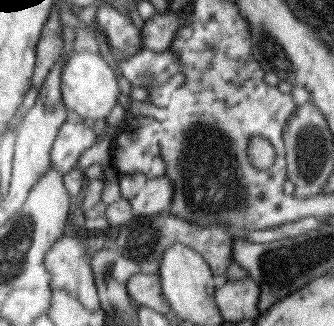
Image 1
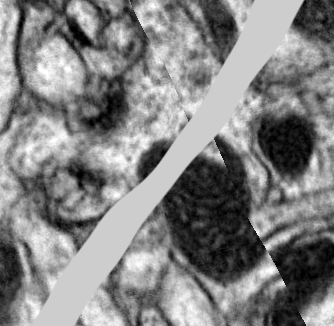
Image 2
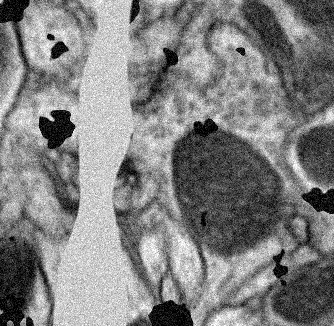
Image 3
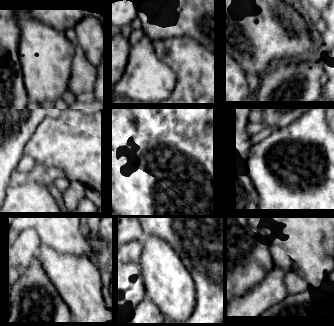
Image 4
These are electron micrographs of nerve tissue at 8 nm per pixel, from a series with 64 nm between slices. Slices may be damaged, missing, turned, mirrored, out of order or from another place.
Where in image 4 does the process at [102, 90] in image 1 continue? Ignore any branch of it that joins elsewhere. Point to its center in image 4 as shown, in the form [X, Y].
[46, 56]

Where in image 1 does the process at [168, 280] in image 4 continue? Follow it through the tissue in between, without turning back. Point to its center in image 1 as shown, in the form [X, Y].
[189, 284]

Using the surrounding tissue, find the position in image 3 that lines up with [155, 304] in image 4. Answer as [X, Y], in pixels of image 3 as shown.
[174, 275]

